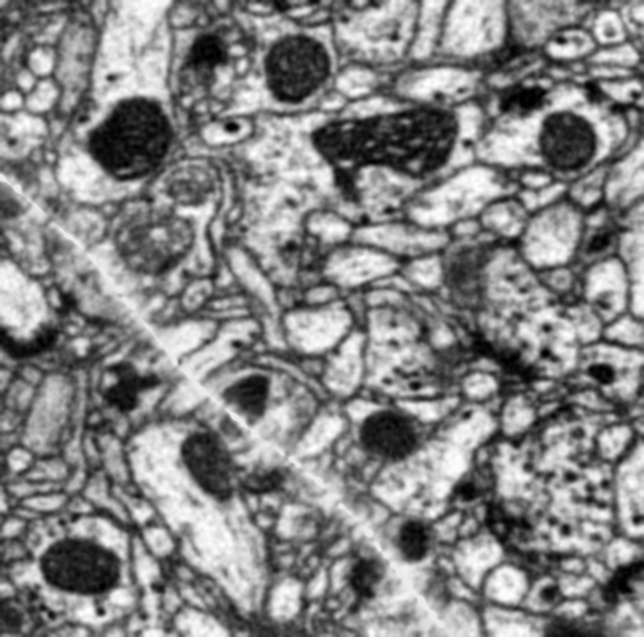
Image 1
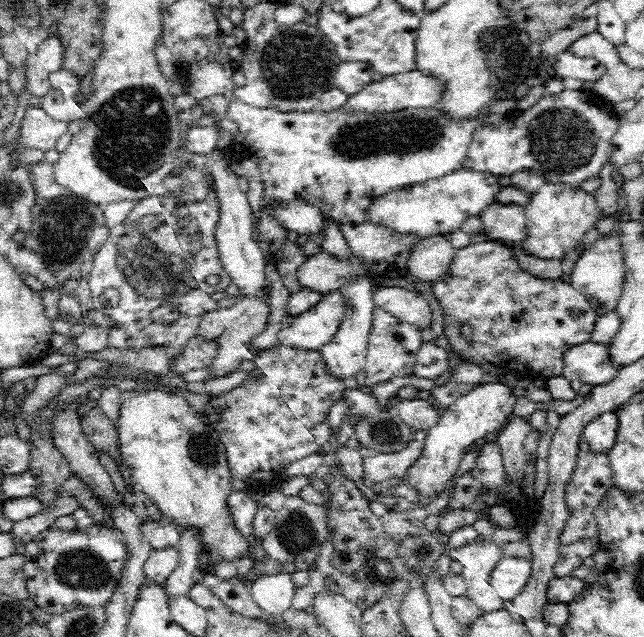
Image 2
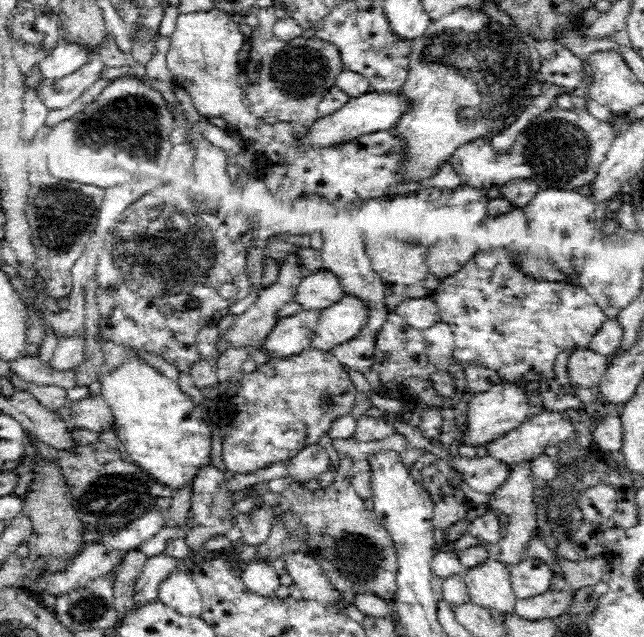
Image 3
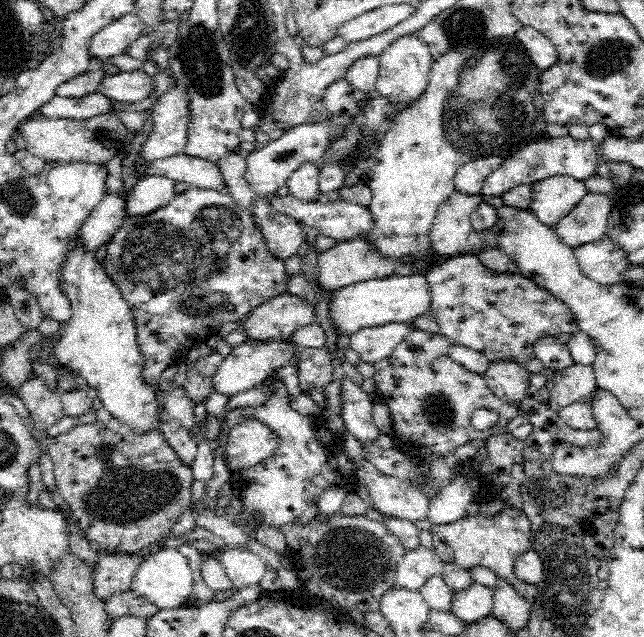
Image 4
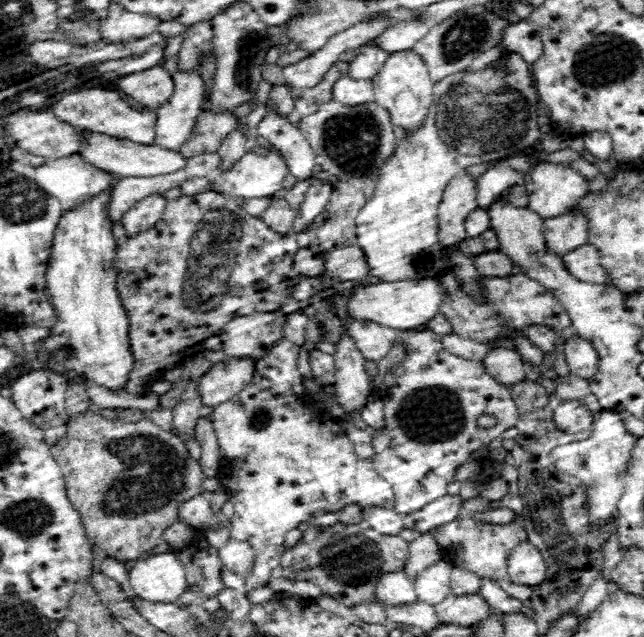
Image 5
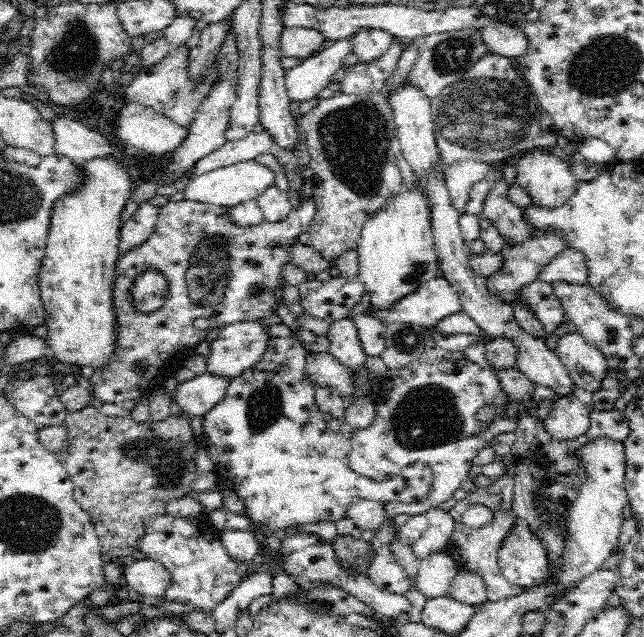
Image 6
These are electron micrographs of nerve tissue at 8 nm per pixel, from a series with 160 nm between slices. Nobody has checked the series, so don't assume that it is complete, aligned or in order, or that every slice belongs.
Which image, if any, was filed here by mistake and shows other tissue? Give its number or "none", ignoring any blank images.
none

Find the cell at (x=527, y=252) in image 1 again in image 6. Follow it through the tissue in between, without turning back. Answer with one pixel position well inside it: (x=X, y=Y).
(x=549, y=180)

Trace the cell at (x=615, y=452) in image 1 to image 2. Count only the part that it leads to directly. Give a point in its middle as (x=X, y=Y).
(x=601, y=434)

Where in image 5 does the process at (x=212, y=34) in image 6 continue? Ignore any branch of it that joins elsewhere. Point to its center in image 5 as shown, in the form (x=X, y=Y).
(x=175, y=123)

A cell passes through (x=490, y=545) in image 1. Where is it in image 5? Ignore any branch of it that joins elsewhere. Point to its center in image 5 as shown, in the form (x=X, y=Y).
(x=466, y=611)

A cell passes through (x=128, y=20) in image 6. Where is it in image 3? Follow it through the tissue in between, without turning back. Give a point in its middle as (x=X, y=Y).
(x=66, y=58)

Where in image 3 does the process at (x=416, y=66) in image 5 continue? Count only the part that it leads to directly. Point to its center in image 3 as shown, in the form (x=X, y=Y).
(x=404, y=8)

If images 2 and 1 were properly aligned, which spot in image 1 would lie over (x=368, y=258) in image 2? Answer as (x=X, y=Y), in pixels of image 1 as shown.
(x=370, y=261)

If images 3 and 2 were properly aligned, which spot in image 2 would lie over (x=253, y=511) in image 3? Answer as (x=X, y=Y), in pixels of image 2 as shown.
(x=254, y=518)

